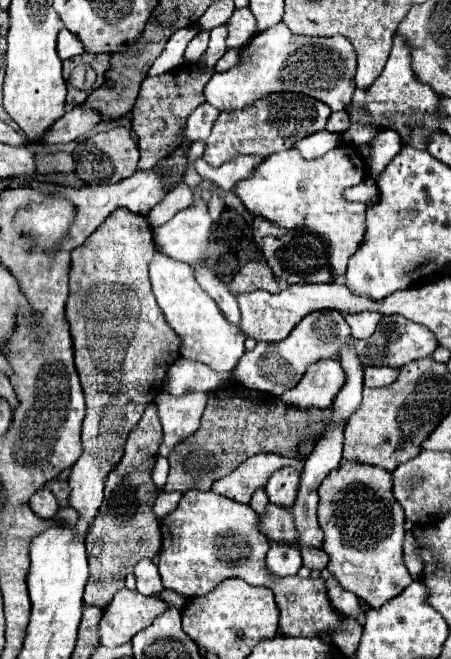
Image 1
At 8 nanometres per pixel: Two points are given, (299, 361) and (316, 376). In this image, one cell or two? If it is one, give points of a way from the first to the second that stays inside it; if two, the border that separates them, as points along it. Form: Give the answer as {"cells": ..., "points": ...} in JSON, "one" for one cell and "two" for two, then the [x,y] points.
{"cells":"two","points":[[279,398],[284,392],[295,388],[300,383],[300,380],[302,380],[312,364],[316,364],[320,360],[339,360]]}

